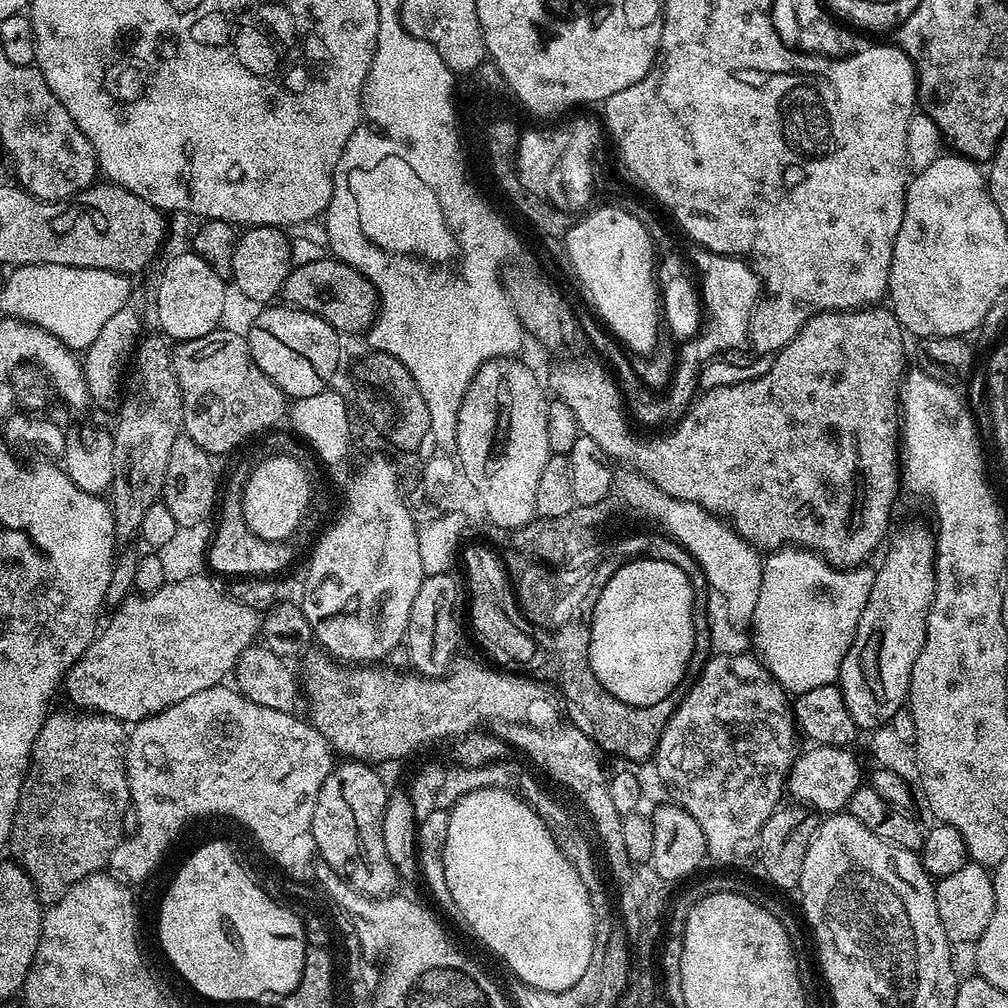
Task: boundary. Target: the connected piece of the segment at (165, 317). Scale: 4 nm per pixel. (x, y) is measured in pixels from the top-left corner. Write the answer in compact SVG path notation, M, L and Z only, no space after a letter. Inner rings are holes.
M191 250L173 255L169 260L160 276L160 285L156 288L156 320L160 323L159 331L172 342L202 338L202 334L216 331L221 327L223 320L220 319L224 316L225 277L214 274L214 270L210 270L210 266L206 266L206 262L202 262L202 258Z

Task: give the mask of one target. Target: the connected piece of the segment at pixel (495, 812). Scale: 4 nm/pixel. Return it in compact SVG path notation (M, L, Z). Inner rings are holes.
M483 788L463 796L449 811L449 830L445 842L444 860L449 894L457 902L458 910L462 912L463 923L472 927L473 934L494 955L501 956L508 963L508 968L513 972L516 980L521 980L540 990L565 992L576 985L578 978L582 978L582 974L586 974L586 970L591 965L591 954L594 950L594 926L596 925L590 894L578 870L572 865L572 861L557 846L556 839L552 837L552 831L548 829L546 822L542 822L542 818L525 800L520 799L515 792L507 788Z

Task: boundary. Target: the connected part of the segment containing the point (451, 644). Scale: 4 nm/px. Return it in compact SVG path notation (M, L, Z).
M443 572L425 576L414 606L410 606L410 622L406 637L408 660L421 676L443 678L449 675L460 648L460 620L462 624L462 588L456 585L455 575Z

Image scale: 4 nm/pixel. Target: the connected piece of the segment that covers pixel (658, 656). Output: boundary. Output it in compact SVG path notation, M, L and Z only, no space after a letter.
M643 558L644 560L636 559L629 559L617 567L616 573L610 578L610 582L606 582L606 586L594 606L588 657L590 658L590 666L598 678L598 682L606 691L614 694L614 698L618 698L622 702L633 704L634 706L650 706L654 702L662 702L662 698L669 696L680 685L682 678L688 675L688 663L692 657L692 647L696 645L696 631L692 629L692 609L694 605L692 602L692 587L690 586L690 582L686 578L686 574L682 574L682 570L678 570L678 566L674 566L665 560L653 560L651 558Z

